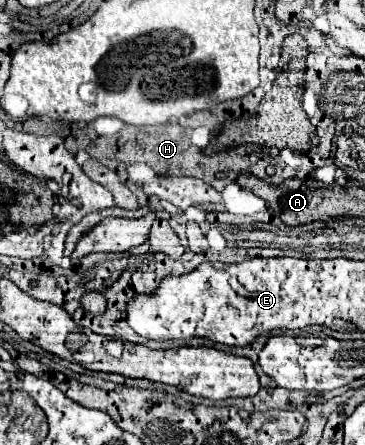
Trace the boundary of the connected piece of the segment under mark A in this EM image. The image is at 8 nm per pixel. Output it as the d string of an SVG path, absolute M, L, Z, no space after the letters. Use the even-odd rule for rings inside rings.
M241 173L237 179L237 185L243 189L253 191L257 197L267 201L267 207L285 223L313 223L313 221L325 221L333 217L345 217L345 187L337 187L335 183L321 183L315 179L287 179L281 185L269 185L249 173Z

